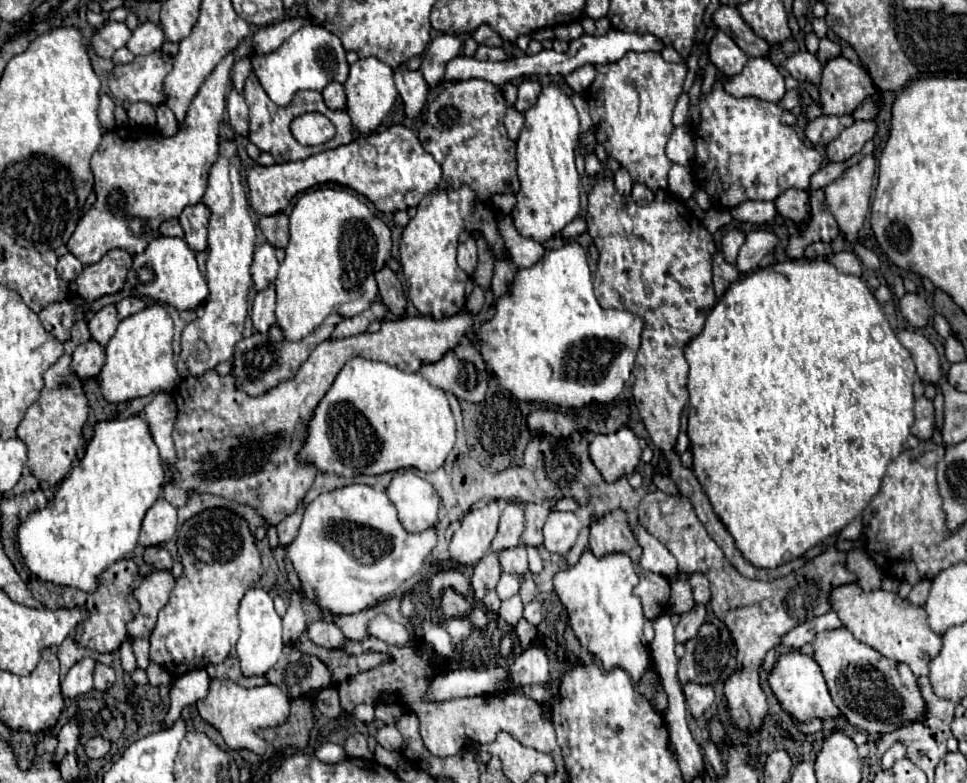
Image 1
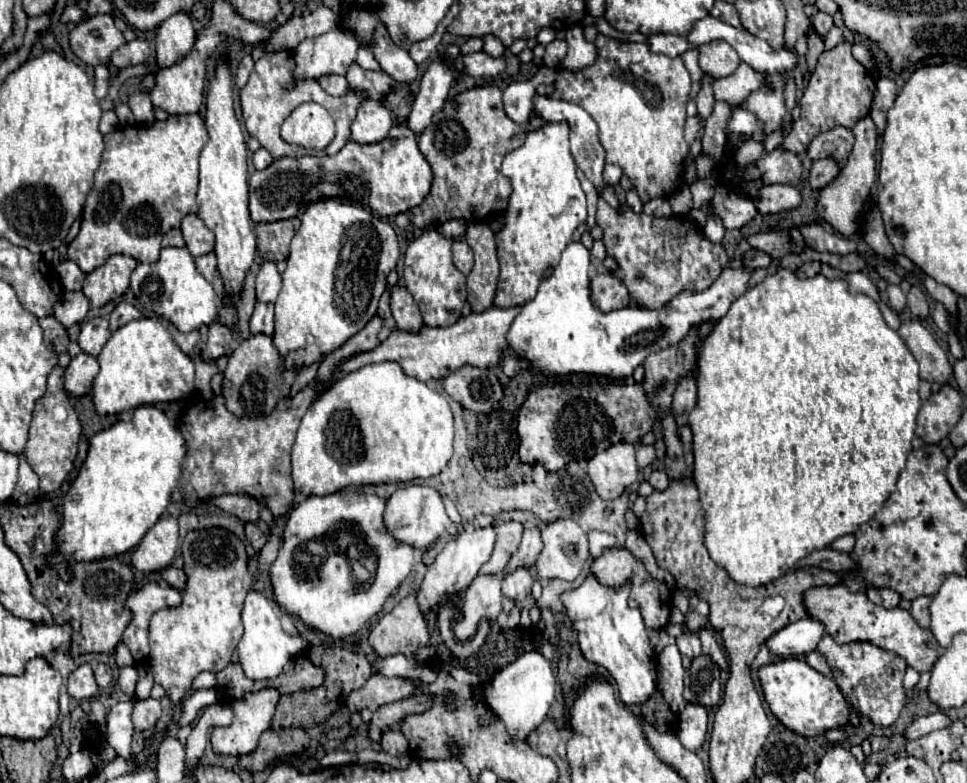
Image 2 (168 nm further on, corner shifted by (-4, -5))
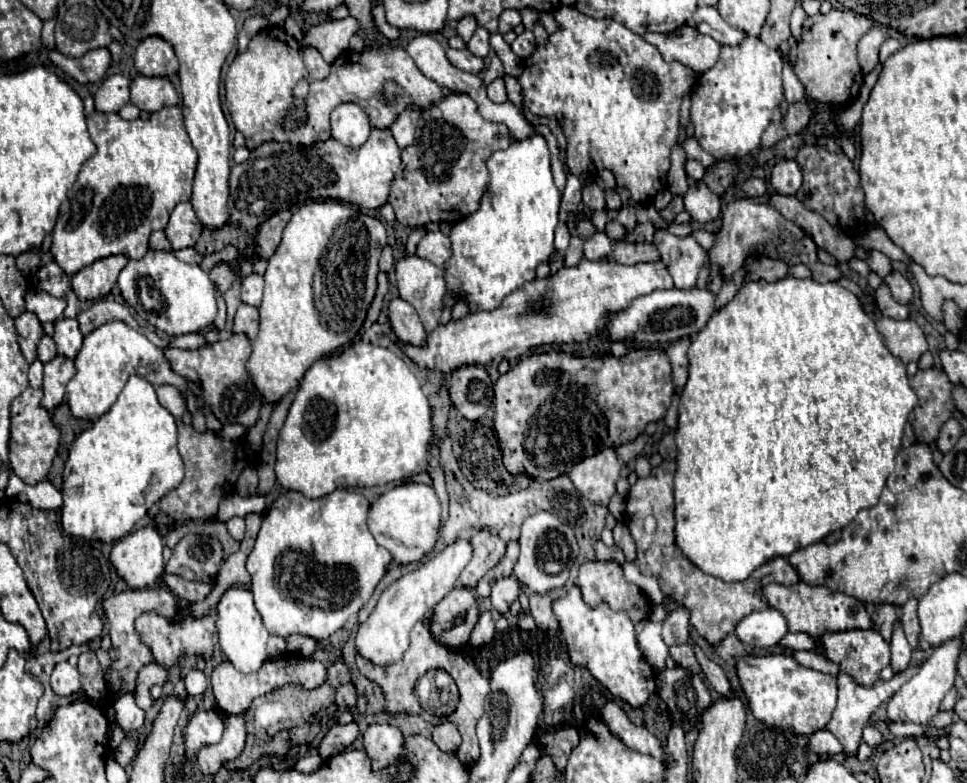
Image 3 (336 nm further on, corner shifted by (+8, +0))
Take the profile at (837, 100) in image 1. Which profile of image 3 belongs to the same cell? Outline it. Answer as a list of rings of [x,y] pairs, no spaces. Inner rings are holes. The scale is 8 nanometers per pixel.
[[[833,8],[829,14],[807,16],[803,22],[801,38],[797,42],[797,58],[795,58],[795,74],[803,82],[807,96],[833,104],[833,106],[849,106],[863,84],[863,72],[857,60],[857,42],[865,36],[875,22],[851,10]]]

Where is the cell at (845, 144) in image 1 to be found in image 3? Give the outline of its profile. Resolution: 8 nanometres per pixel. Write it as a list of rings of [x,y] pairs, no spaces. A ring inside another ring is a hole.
[[[779,160],[769,176],[771,186],[779,192],[779,194],[795,194],[801,186],[803,174],[801,168],[795,160]]]

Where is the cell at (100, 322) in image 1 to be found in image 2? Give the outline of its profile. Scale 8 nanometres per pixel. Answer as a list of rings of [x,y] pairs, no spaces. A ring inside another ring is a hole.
[[[95,317],[95,319],[87,321],[87,323],[83,323],[81,327],[83,327],[83,329],[81,329],[81,335],[79,335],[79,339],[77,339],[79,347],[81,347],[85,353],[97,357],[97,355],[101,353],[103,345],[105,345],[105,343],[109,341],[109,337],[111,337],[109,319],[105,319],[105,317]]]

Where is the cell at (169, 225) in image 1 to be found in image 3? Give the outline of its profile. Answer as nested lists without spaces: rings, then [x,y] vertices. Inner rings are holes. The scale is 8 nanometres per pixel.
[[[153,232],[149,238],[149,248],[151,250],[171,250],[171,244],[165,238],[165,232]]]

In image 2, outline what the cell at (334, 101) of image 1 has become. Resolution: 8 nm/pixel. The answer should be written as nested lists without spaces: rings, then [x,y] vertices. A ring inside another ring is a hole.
[[[321,77],[319,83],[333,97],[341,97],[341,95],[345,95],[349,91],[345,77]]]

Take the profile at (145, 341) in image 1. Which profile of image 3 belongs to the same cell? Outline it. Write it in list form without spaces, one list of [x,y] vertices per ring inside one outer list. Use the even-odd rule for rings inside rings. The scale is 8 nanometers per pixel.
[[[107,322],[85,336],[79,354],[75,356],[75,376],[67,384],[65,394],[71,414],[75,418],[97,418],[105,414],[115,404],[131,372],[147,376],[147,380],[151,380],[151,384],[155,386],[173,384],[181,392],[189,390],[189,380],[171,372],[171,366],[167,364],[167,358],[163,356],[161,348],[153,346],[143,334],[129,328],[127,324]]]

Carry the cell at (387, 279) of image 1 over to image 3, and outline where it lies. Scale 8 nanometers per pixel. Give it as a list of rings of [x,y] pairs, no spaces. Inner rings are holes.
[[[401,298],[391,300],[389,304],[389,322],[397,338],[405,344],[413,346],[425,346],[427,342],[427,332],[411,304],[407,304]]]

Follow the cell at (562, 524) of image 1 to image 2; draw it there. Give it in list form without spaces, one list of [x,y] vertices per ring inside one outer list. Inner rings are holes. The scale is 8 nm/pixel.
[[[557,519],[541,529],[541,539],[543,551],[537,559],[537,575],[573,581],[589,559],[585,531],[571,519]]]

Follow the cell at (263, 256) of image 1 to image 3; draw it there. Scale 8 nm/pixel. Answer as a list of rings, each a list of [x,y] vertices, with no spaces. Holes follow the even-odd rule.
[[[257,274],[247,276],[241,286],[241,300],[257,308],[261,304],[261,296],[263,296],[263,278]]]

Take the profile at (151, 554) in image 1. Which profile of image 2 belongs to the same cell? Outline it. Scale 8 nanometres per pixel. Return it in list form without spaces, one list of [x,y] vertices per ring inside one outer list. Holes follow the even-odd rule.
[[[171,565],[171,567],[165,567],[165,569],[159,571],[159,573],[161,573],[161,577],[163,577],[171,587],[175,587],[175,589],[179,589],[179,591],[185,587],[185,579],[187,579],[187,577],[185,577],[185,573],[183,573],[181,569],[177,569],[177,567]]]

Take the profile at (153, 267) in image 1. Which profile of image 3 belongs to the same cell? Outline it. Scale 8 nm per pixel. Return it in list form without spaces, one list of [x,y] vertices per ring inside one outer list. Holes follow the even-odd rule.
[[[149,250],[141,260],[129,260],[119,274],[117,286],[123,300],[135,308],[143,320],[171,338],[189,332],[203,332],[217,316],[215,288],[209,276],[197,264],[193,266],[177,260],[173,252]]]

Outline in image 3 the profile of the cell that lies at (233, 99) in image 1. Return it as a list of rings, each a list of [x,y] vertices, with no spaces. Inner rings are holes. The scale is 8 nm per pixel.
[[[249,16],[249,18],[243,22],[243,28],[241,28],[239,36],[237,36],[237,48],[239,48],[239,52],[243,52],[243,48],[247,48],[247,44],[249,44],[249,40],[251,40],[259,30],[263,30],[263,28],[267,28],[267,26],[269,26],[269,20],[267,20],[265,16]]]

